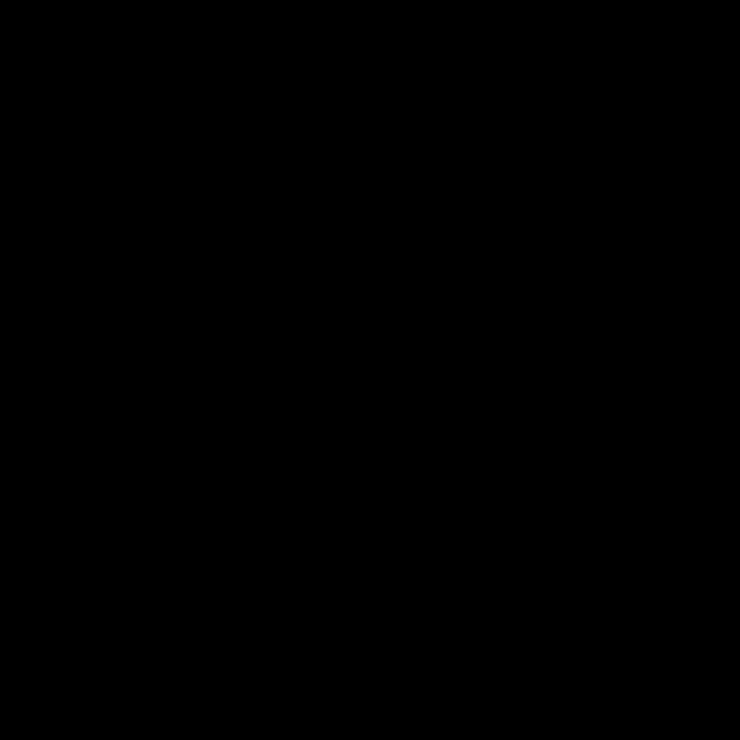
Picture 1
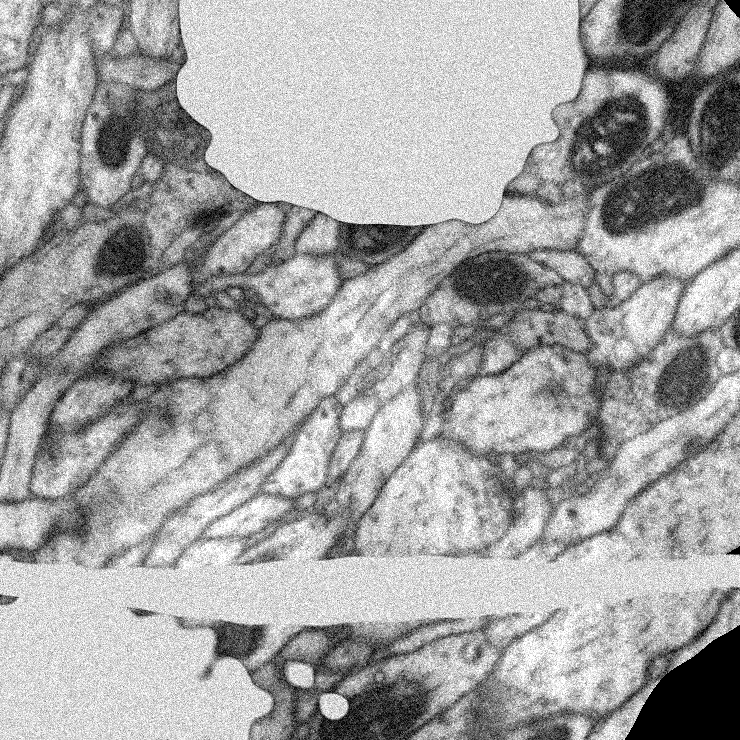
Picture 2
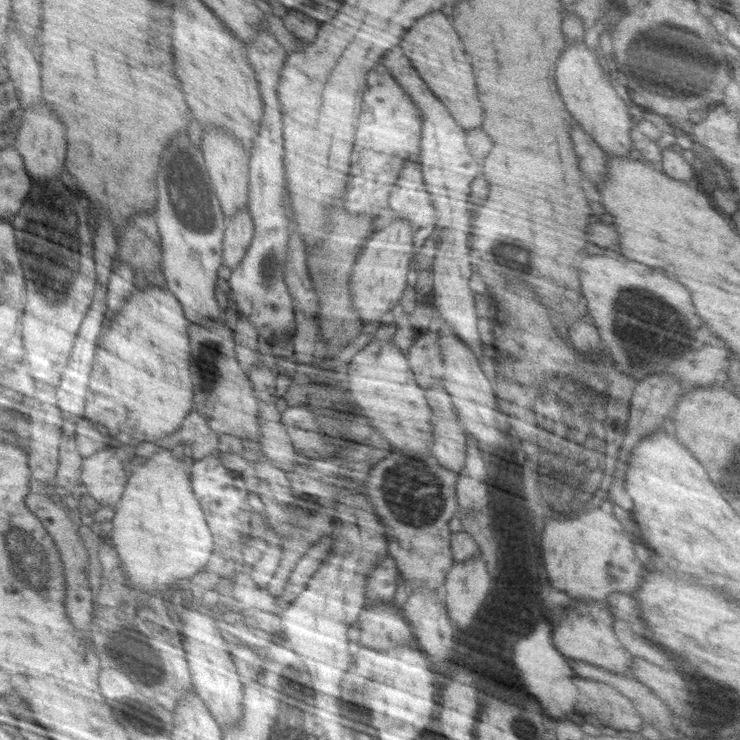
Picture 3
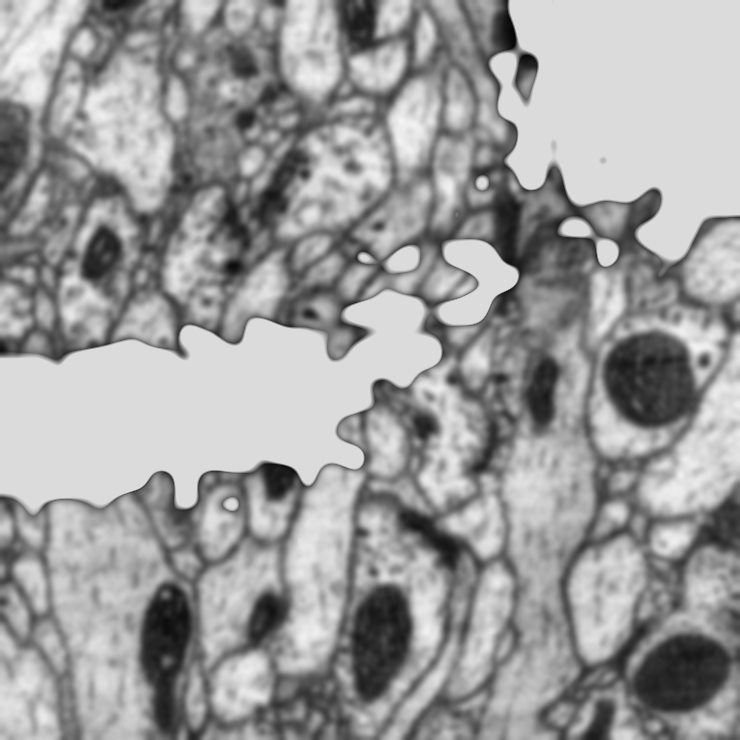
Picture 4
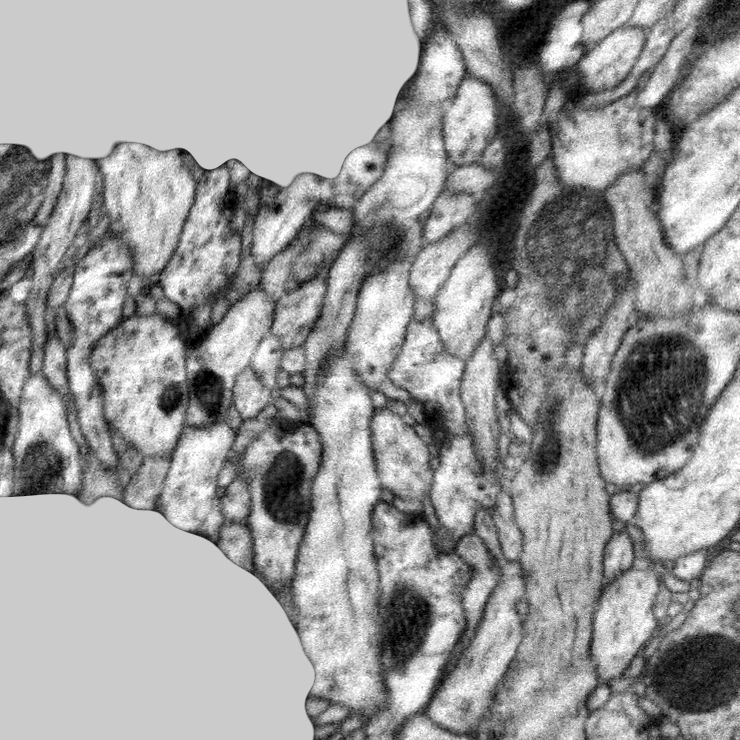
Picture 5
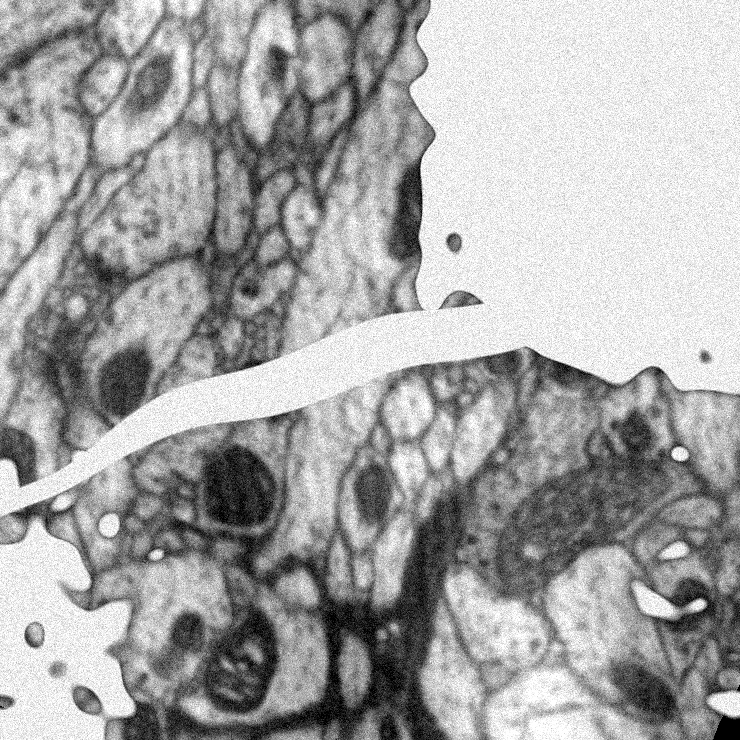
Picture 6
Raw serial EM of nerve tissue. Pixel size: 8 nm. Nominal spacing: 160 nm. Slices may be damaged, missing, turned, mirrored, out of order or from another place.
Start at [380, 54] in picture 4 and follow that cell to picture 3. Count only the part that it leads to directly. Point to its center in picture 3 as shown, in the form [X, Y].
[380, 627]

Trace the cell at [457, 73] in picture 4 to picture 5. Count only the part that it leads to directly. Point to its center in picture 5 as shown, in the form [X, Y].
[466, 118]

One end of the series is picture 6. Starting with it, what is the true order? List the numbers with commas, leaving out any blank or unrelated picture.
6, 2, 3, 5, 4

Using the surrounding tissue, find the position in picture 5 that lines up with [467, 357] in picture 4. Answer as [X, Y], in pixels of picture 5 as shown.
[477, 339]

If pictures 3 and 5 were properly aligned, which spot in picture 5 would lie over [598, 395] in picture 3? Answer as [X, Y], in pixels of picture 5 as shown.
[604, 325]

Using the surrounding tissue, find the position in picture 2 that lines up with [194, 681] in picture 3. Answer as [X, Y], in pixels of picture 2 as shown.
[683, 307]

